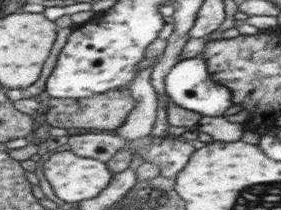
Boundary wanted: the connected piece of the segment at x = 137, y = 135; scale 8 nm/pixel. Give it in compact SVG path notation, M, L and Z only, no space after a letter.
M160 56L152 59L146 69L142 69L140 73L136 73L133 81L130 81L129 91L134 97L136 104L126 114L124 122L114 130L114 135L126 139L126 141L134 141L140 139L152 129L154 119L156 119L156 107L158 101L156 100L156 93L154 87L150 85L150 72L152 71L152 64L158 61Z

